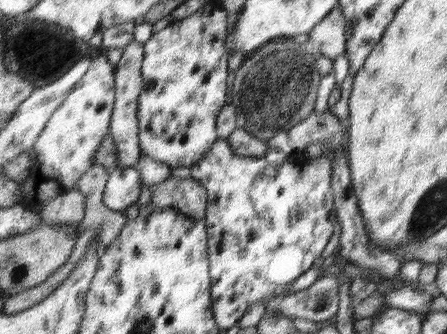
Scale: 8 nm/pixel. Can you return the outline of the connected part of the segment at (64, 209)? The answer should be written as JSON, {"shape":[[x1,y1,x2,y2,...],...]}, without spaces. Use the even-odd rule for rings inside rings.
{"shape":[[71,191,58,196,42,208,45,224,71,226,78,230,85,216,85,196,80,191]]}

